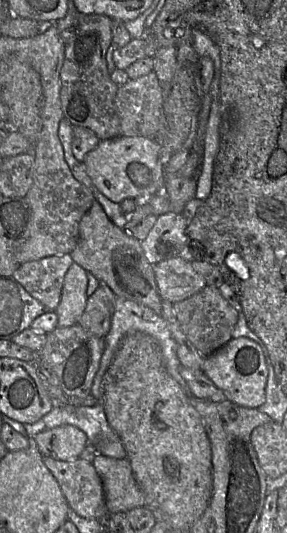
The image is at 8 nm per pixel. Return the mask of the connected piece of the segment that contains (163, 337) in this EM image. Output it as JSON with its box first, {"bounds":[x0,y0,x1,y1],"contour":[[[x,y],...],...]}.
{"bounds":[90,296,182,402],"contour":[[[115,296],[110,330],[107,333],[107,335],[103,338],[104,351],[100,359],[99,368],[96,371],[95,376],[93,378],[90,390],[91,395],[96,399],[99,399],[100,402],[101,402],[101,384],[103,376],[106,370],[108,369],[121,341],[124,339],[126,335],[134,332],[145,333],[153,337],[157,341],[160,347],[162,364],[164,368],[171,377],[173,377],[179,383],[182,383],[182,380],[180,378],[180,370],[182,366],[177,358],[176,342],[171,336],[167,322],[163,319],[161,315],[155,313],[153,310],[143,305],[140,305],[134,301],[130,301]]]}

